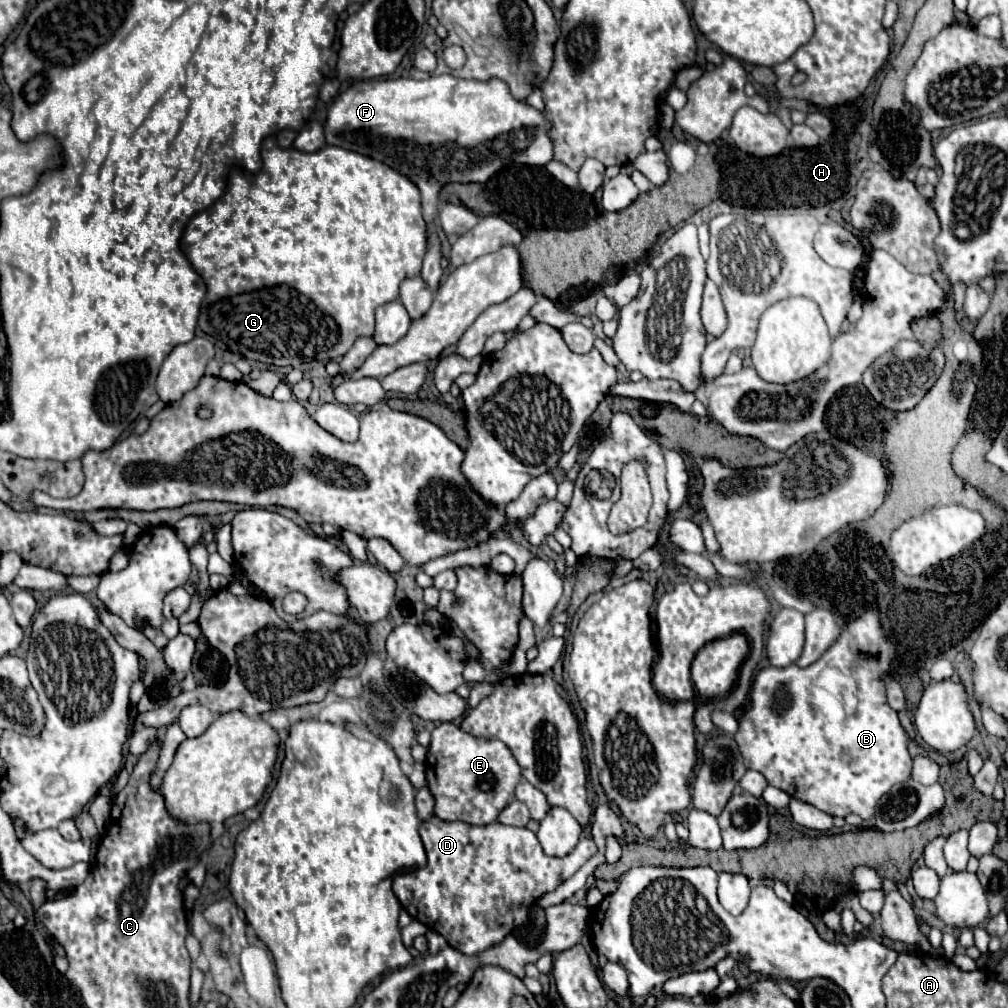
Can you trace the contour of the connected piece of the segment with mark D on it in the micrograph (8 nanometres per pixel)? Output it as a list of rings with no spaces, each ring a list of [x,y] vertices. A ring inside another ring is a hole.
[[[433,817],[421,823],[419,833],[427,851],[427,865],[423,869],[395,877],[395,895],[413,919],[443,935],[447,943],[463,955],[477,955],[495,943],[501,943],[517,925],[523,925],[529,919],[531,905],[535,905],[541,895],[557,889],[597,853],[595,841],[591,837],[583,837],[573,853],[565,857],[547,857],[533,831],[527,827],[511,827],[501,823],[475,827],[463,821],[447,823],[439,817]]]

